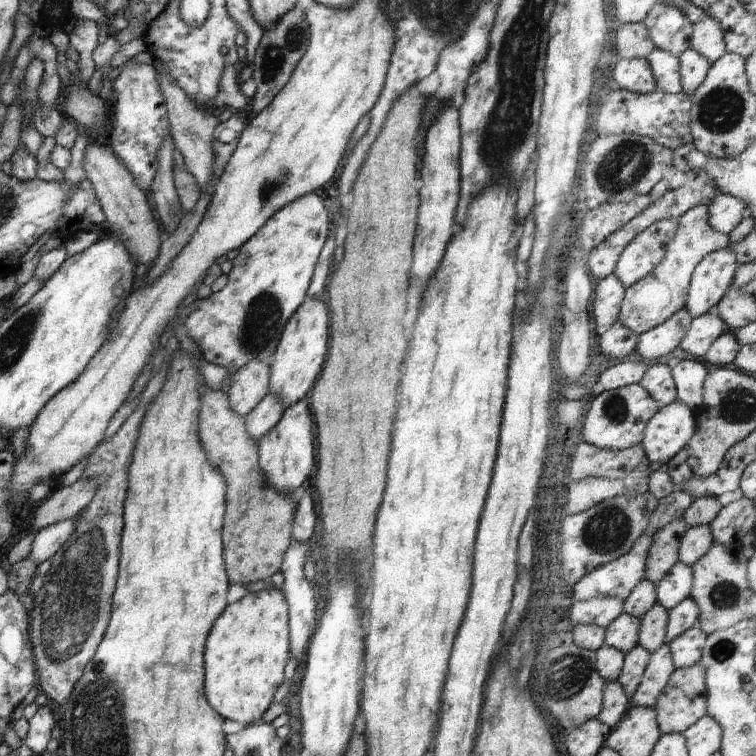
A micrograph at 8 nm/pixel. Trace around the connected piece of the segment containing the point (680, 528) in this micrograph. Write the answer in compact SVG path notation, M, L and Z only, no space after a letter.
M680 518L672 520L654 534L647 557L645 579L657 584L679 562L679 547L689 528L686 521Z

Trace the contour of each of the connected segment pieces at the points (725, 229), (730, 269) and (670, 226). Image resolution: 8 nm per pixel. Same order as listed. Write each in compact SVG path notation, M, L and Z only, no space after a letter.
M718 194L708 208L708 223L713 230L730 235L746 217L746 202L730 194Z
M730 248L708 254L696 267L684 309L695 317L707 314L732 287L737 259Z
M667 219L640 232L620 254L613 276L628 289L650 275L665 258L677 232L678 219Z

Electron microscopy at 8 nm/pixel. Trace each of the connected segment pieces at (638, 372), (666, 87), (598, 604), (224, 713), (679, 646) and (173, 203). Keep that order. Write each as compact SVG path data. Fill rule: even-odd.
M620 362L612 368L608 368L598 380L594 390L593 396L604 393L605 391L617 390L621 387L626 387L635 383L640 383L644 374L646 373L647 366L642 362Z
M655 49L646 58L654 74L658 90L664 93L682 93L679 58L661 49Z
M617 597L575 601L569 609L569 616L574 625L597 625L606 629L624 613L624 604L625 600Z
M273 585L260 592L252 592L240 601L226 606L222 616L214 622L206 638L206 700L224 718L252 725L268 711L274 694L285 681L284 671L289 660L289 619L287 605L280 589Z
M695 626L666 644L670 648L675 669L686 669L697 664L701 660L706 638L707 635Z
M169 133L158 150L157 174L147 193L154 200L156 215L168 233L176 231L184 214L173 182L173 149L174 144Z

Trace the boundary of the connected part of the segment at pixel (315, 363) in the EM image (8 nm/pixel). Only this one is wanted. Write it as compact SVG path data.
M307 296L286 324L269 366L269 392L281 401L285 410L310 394L324 367L330 344L329 320L328 304Z

